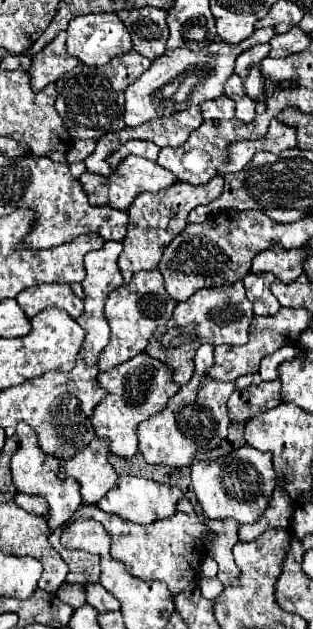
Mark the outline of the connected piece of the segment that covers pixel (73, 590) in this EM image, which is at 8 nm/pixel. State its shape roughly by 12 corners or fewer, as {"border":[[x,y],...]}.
{"border":[[63,582],[57,590],[59,600],[73,608],[85,604],[85,588]]}

